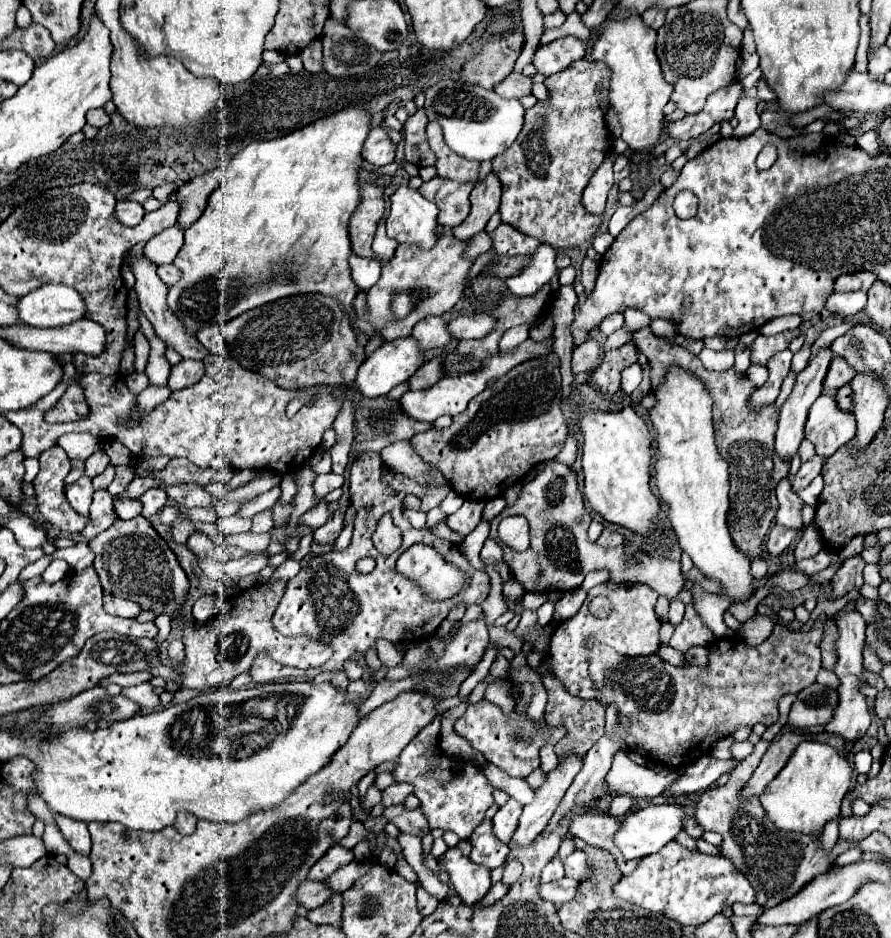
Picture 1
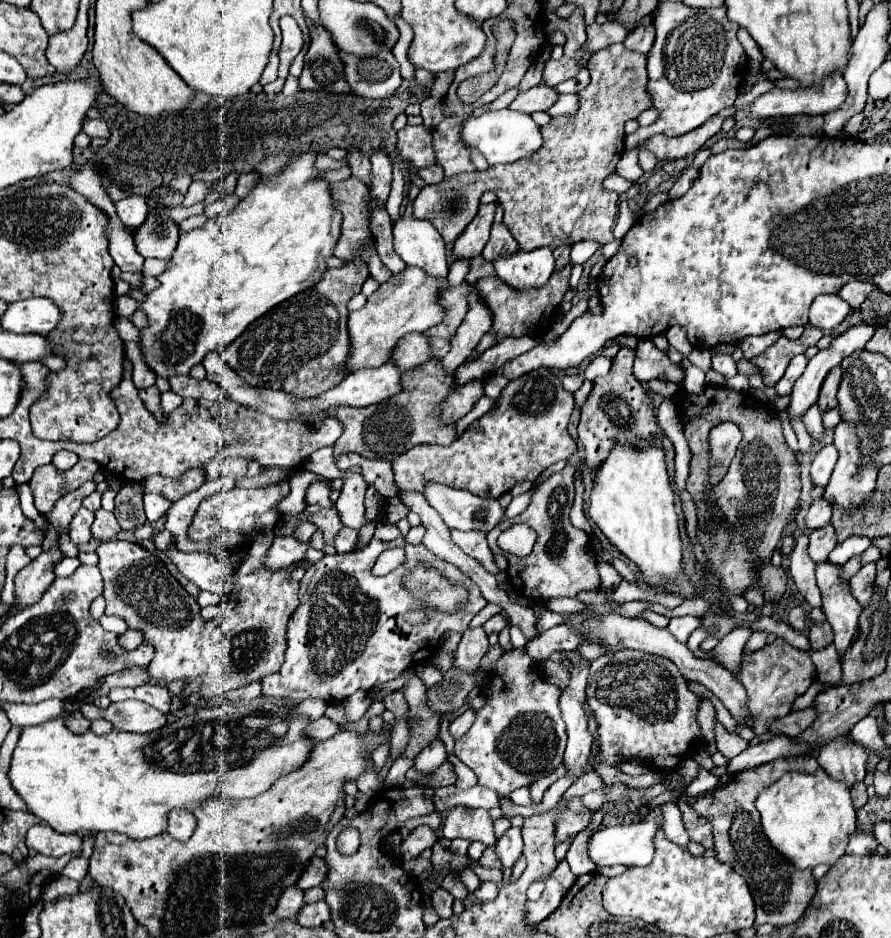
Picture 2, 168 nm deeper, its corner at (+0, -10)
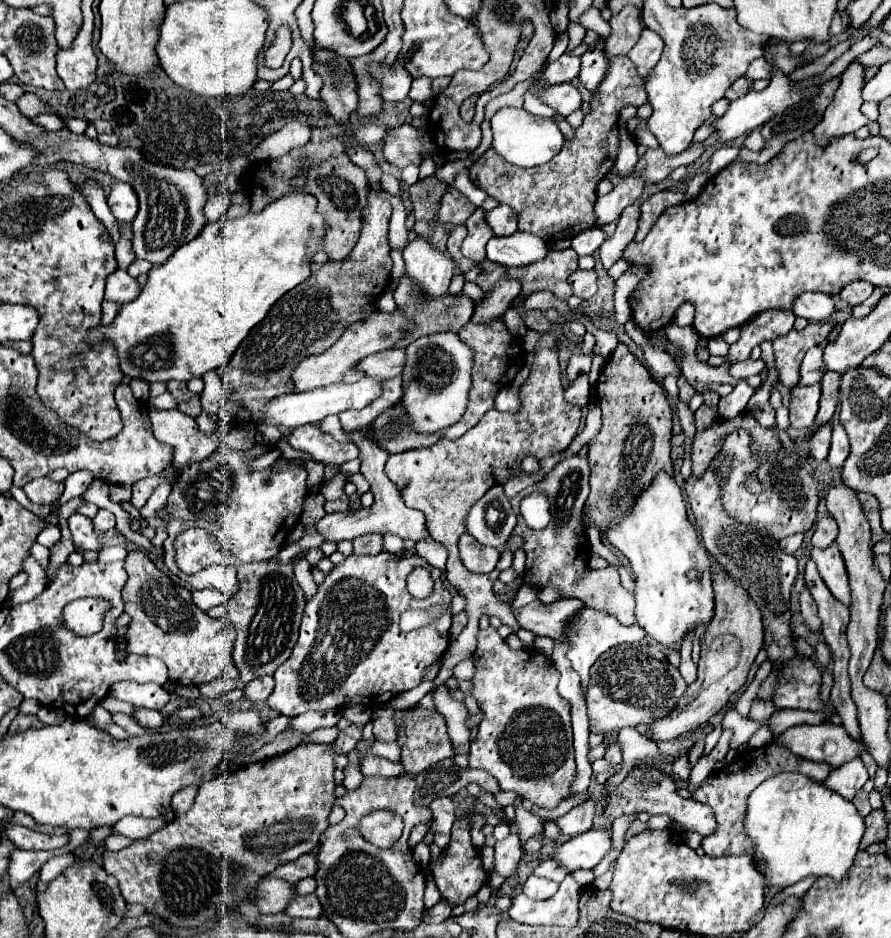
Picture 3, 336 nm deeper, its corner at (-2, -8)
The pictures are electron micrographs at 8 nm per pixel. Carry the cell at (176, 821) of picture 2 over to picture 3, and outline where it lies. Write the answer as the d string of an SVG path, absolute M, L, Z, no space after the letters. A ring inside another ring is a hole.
M186 786L186 788L178 790L178 794L174 794L174 798L172 798L172 810L174 810L174 814L176 816L184 814L192 806L196 794L198 794L198 786Z

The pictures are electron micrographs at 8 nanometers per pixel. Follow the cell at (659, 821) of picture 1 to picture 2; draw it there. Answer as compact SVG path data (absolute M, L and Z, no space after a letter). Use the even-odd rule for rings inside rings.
M654 820L602 828L590 838L588 856L598 866L648 866L654 856L656 830Z

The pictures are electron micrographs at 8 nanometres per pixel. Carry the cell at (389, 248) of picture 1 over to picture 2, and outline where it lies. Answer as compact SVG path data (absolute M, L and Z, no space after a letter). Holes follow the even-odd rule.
M398 148L392 150L390 160L392 160L392 166L394 166L394 180L392 180L392 192L386 200L386 210L390 214L390 220L394 220L394 218L400 216L400 204L404 200L404 172L402 172L402 166L400 166Z

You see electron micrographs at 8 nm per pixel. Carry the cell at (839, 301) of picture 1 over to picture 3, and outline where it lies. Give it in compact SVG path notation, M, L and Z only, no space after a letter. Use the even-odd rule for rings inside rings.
M818 292L798 294L798 298L794 298L794 306L792 306L792 312L796 316L806 318L808 322L830 320L834 310L836 310L834 300L828 294L818 294Z

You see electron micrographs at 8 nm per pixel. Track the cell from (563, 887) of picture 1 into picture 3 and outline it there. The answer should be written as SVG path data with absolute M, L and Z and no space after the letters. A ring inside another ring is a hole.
M530 876L524 886L522 886L522 892L532 898L532 900L546 900L553 896L558 890L558 884L556 882L550 881L546 878L538 878L538 876Z

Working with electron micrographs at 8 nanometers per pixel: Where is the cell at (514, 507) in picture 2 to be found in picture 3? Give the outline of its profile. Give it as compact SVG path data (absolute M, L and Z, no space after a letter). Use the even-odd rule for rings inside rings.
M590 401L589 411L586 417L586 425L584 430L578 434L572 441L572 444L563 452L561 461L577 454L590 440L592 440L601 428L601 409L595 401Z

